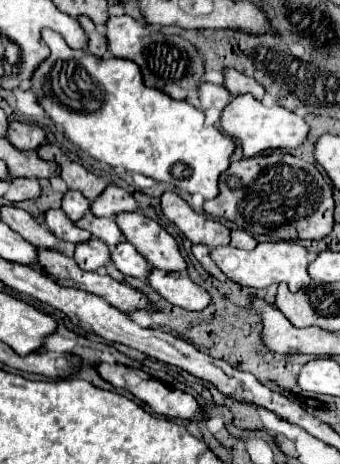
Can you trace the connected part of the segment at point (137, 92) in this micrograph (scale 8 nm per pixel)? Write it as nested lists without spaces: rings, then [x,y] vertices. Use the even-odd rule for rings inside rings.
[[[51,29],[43,31],[43,41],[51,55],[33,71],[31,91],[47,117],[63,129],[71,143],[111,167],[123,167],[131,173],[141,173],[157,181],[177,181],[179,189],[185,189],[191,195],[201,193],[205,199],[213,199],[217,195],[217,177],[229,167],[235,143],[217,127],[207,125],[203,111],[195,109],[187,101],[169,99],[155,87],[145,87],[141,69],[129,59],[97,59],[85,49],[71,49],[65,39]],[[57,59],[77,61],[91,77],[85,85],[87,89],[81,91],[81,111],[57,105],[57,99],[45,91],[45,79]]]

